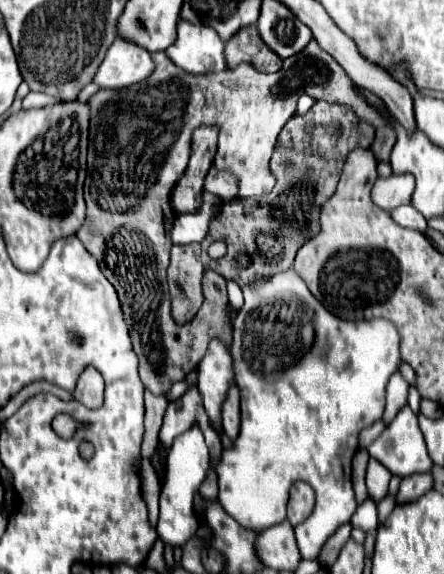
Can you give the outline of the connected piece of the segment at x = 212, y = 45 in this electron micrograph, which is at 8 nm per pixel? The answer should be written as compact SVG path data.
M181 19L177 25L177 39L167 49L167 55L187 73L213 73L227 67L223 47L225 43L215 29L207 25L191 25Z

